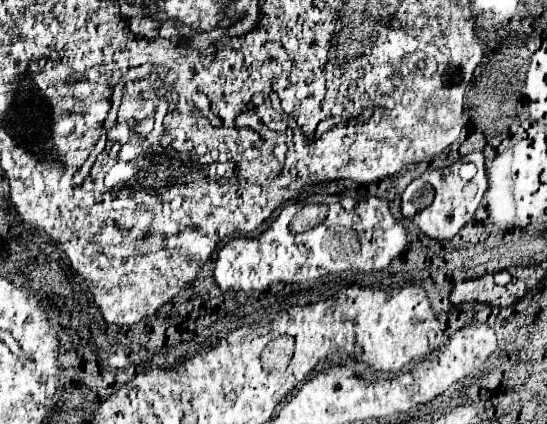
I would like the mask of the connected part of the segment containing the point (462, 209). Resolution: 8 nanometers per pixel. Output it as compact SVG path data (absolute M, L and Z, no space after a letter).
M474 151L462 159L448 165L448 167L426 171L423 175L425 182L430 183L436 191L434 201L430 207L418 211L412 221L432 239L452 239L464 223L468 223L478 209L486 189L488 189L488 179L486 176L485 157L482 151Z

